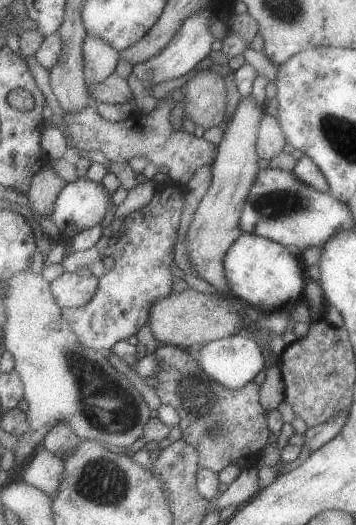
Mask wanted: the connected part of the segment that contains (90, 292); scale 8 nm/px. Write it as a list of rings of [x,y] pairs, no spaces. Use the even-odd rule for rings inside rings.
[[[68,271],[51,282],[54,298],[62,308],[86,307],[98,294],[100,283],[99,276]]]

